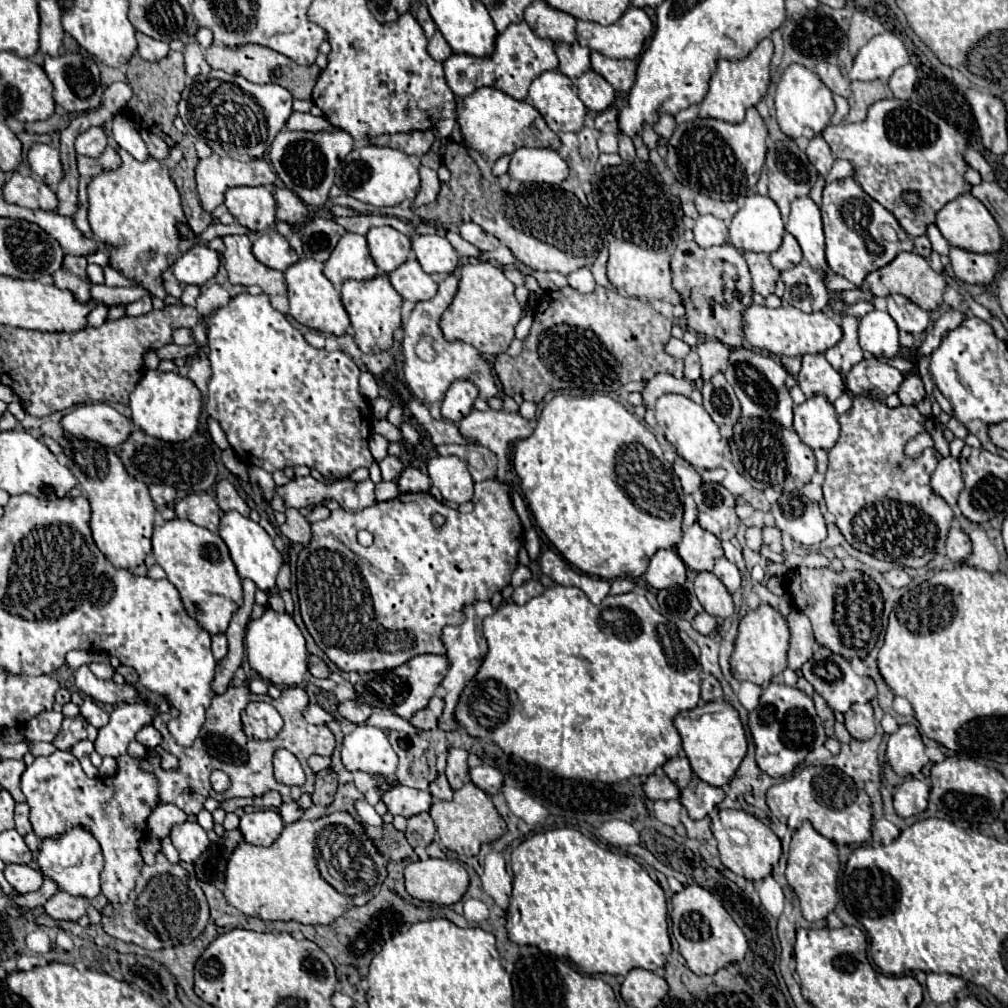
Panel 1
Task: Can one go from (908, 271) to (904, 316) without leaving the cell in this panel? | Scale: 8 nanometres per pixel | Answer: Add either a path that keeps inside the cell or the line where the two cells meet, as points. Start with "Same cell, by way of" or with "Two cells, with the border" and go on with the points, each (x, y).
Two cells, with the border (886, 298), (891, 294), (903, 295), (916, 303), (924, 311), (932, 314)

